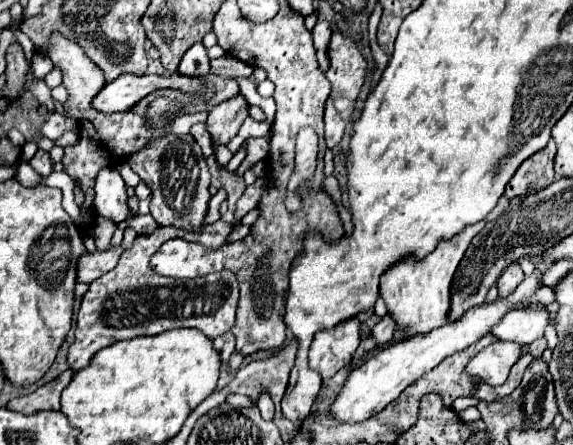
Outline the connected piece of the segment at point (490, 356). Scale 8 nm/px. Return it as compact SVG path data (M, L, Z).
M496 340L490 346L486 346L484 350L480 350L466 364L466 374L476 376L490 386L504 384L510 368L518 362L522 352L524 352L524 346L518 342Z

